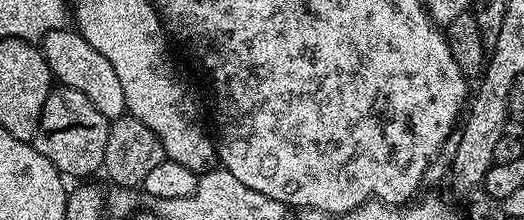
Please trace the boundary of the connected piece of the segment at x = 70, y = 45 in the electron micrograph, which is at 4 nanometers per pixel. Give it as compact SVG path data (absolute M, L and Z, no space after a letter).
M65 26L48 33L42 41L42 51L53 77L63 87L78 90L78 94L86 94L86 98L90 98L94 107L109 121L119 120L125 115L126 94L122 94L122 81L118 74L114 74L114 66L110 66L110 62L102 58L102 54L98 54L98 50L94 50L94 46L90 46L90 42L86 42L79 32Z

